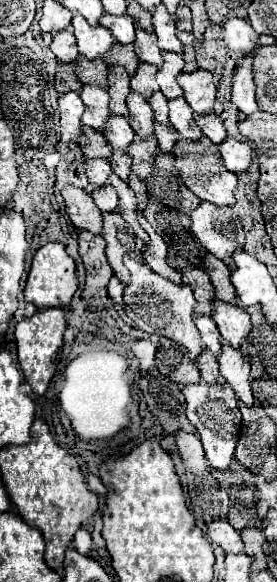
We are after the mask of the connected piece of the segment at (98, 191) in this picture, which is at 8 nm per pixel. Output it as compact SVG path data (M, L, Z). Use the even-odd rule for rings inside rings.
M101 186L101 188L95 188L91 192L95 204L99 206L99 210L103 214L109 214L109 212L119 212L119 198L117 198L117 192L113 186Z

